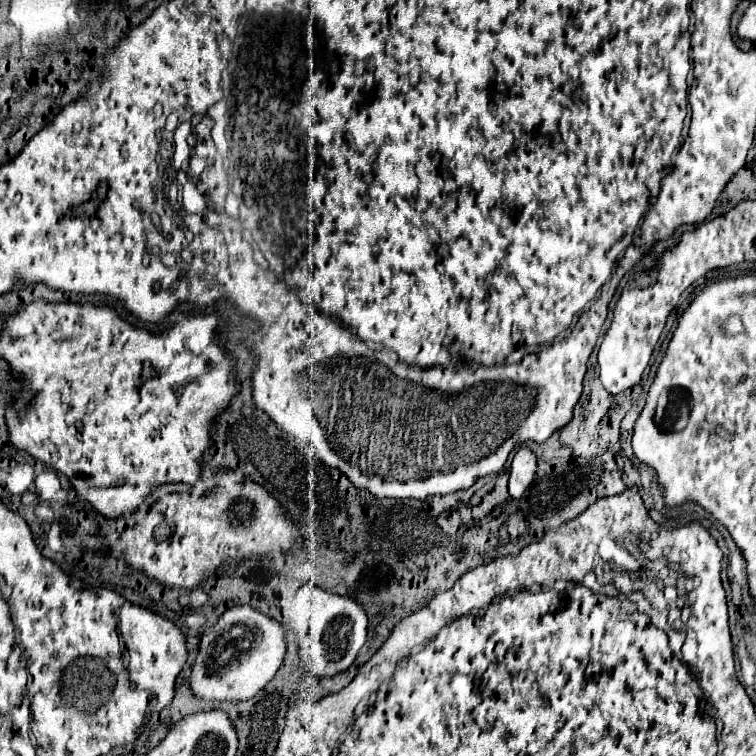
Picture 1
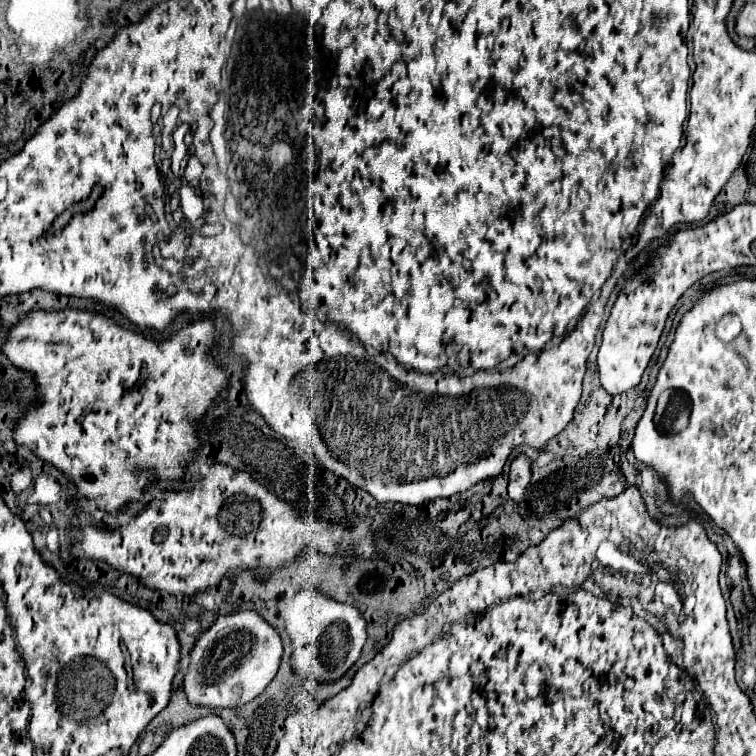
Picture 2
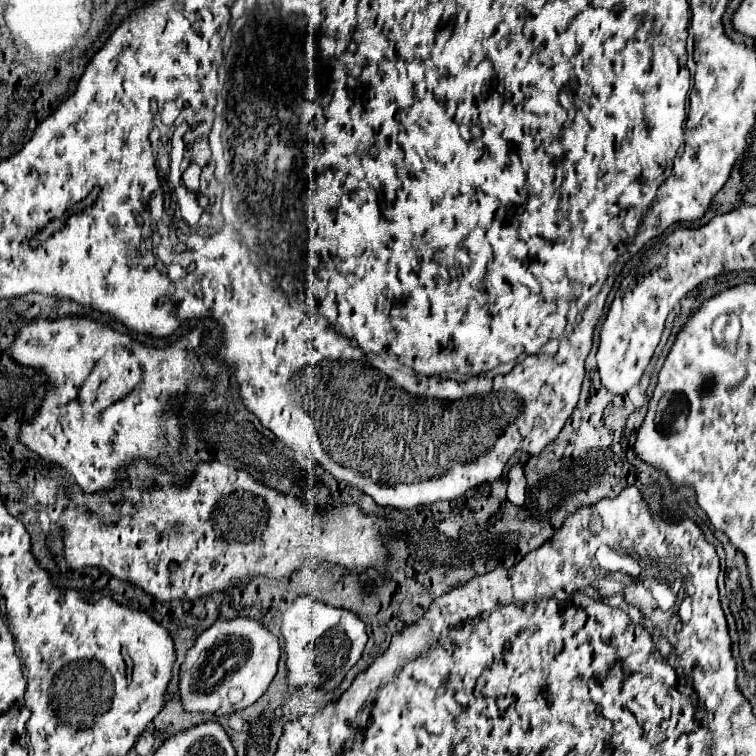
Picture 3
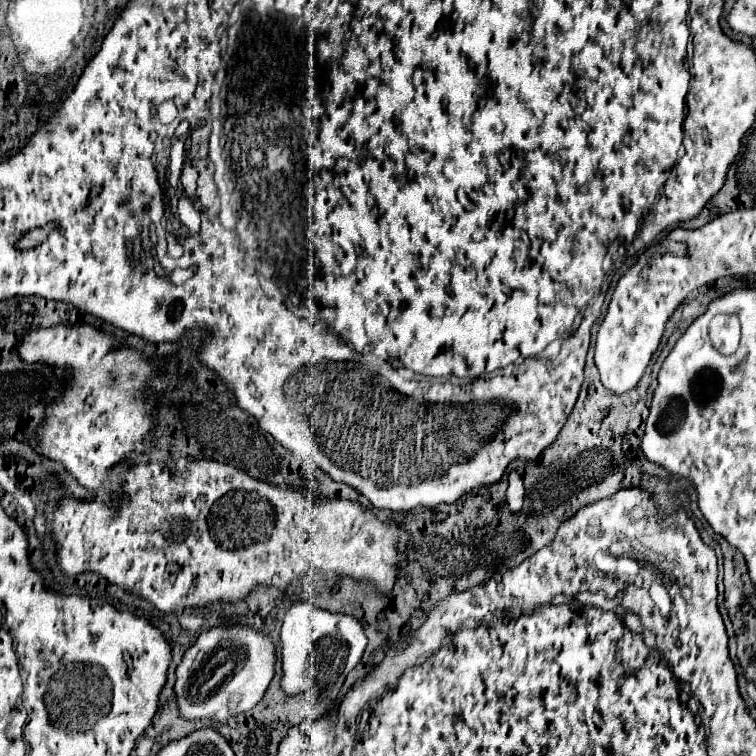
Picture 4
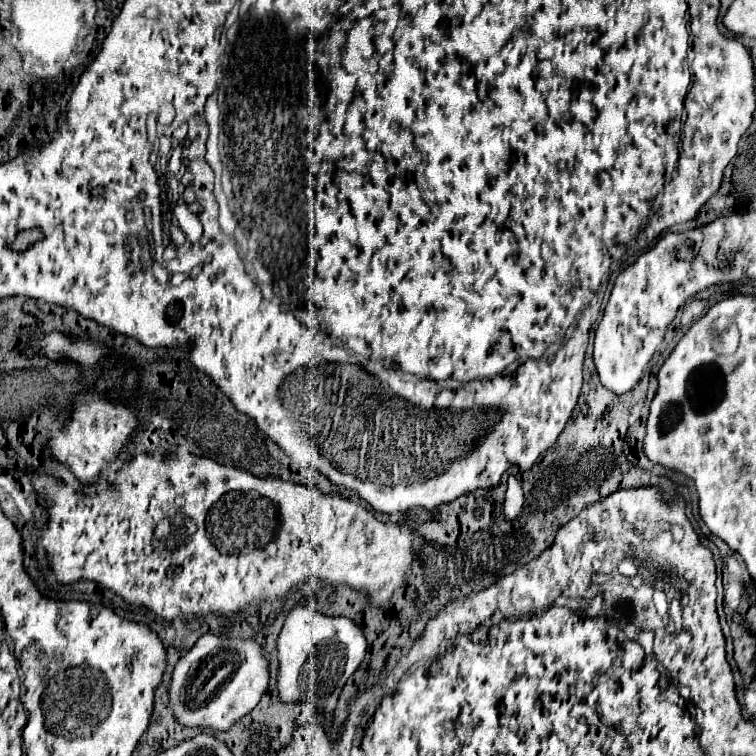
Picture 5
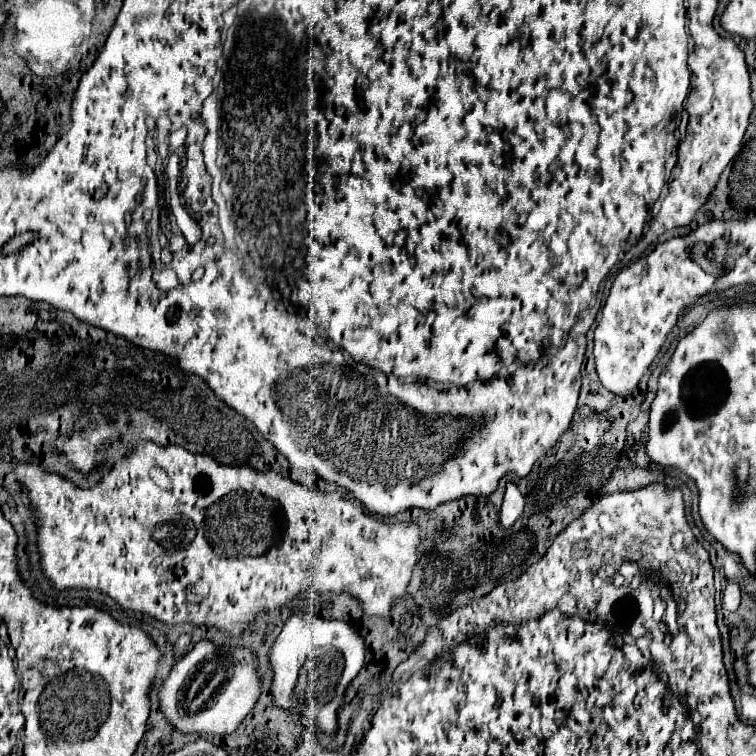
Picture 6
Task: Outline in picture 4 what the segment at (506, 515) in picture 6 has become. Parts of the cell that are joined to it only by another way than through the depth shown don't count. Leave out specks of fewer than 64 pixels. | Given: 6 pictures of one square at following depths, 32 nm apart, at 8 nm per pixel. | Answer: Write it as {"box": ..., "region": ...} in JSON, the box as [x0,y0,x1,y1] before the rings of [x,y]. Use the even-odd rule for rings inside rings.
{"box":[506,472,524,514],"region":[[[510,472],[510,476],[508,476],[508,492],[506,492],[506,504],[508,504],[510,512],[512,514],[520,512],[522,502],[524,502],[524,484],[522,484],[522,478],[520,478],[518,472]]]}

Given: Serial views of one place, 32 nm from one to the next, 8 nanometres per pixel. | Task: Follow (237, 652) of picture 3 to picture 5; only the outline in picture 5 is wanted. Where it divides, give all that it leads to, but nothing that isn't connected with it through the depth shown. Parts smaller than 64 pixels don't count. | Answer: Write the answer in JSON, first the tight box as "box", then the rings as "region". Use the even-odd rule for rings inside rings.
{"box":[166,634,268,734],"region":[[[204,634],[194,648],[178,660],[170,678],[166,706],[180,726],[218,734],[232,728],[240,716],[246,716],[258,704],[260,696],[266,692],[266,684],[268,662],[254,640]]]}

